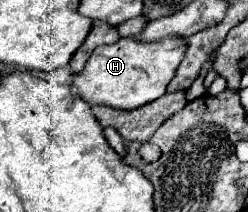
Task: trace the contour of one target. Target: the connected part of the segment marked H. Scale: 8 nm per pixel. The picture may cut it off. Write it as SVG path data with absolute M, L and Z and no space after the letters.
M120 38L116 44L98 46L88 58L84 70L74 74L72 86L88 104L104 104L116 110L140 108L166 94L166 86L184 58L184 44L184 38L164 38L160 42Z

